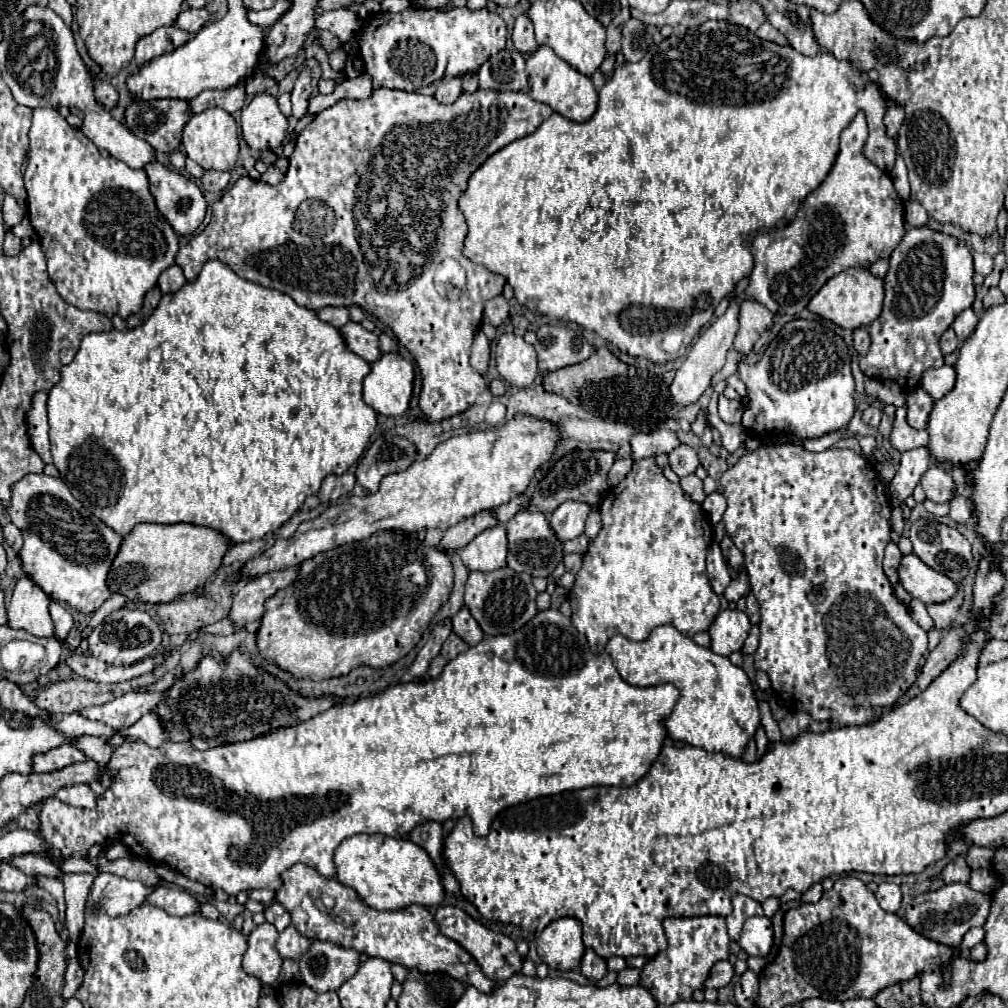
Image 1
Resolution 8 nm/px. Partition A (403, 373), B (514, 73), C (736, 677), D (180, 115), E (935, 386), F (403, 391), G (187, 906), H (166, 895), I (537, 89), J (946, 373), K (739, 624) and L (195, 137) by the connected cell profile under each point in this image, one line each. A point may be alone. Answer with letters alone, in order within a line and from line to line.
A F
B
C
D
E J
G H
I
K
L

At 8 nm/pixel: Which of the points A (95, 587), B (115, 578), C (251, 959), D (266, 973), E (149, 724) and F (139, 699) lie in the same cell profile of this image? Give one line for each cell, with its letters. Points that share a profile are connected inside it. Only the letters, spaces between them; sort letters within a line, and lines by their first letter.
A
B
C D
E
F

